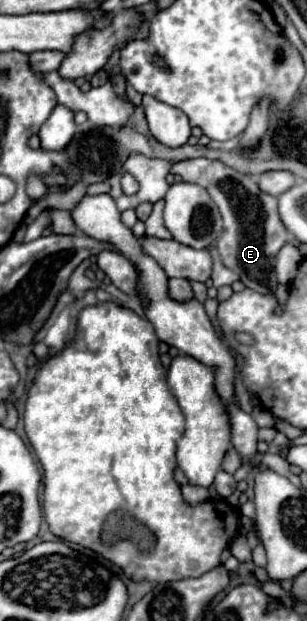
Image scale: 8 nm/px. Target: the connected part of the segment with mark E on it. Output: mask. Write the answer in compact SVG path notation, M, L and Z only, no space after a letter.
M209 158L177 162L171 166L171 174L179 174L185 182L203 186L219 206L223 216L223 232L217 240L217 250L223 264L227 268L233 268L247 288L259 294L265 294L267 290L275 292L275 286L279 286L275 272L275 258L281 246L287 240L291 240L287 228L281 224L277 214L277 198L261 192L253 176L245 176Z

